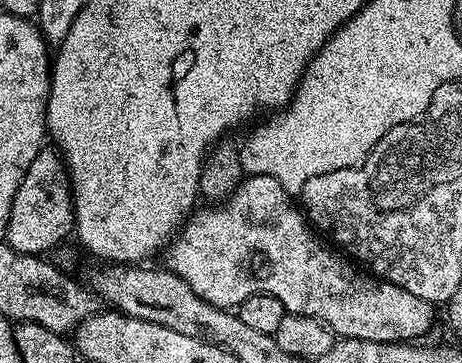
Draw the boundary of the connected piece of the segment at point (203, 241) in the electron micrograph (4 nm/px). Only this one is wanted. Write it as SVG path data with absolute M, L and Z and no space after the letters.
M252 175L243 178L242 183L233 191L229 200L221 205L206 205L206 208L195 210L190 218L182 225L182 230L170 240L165 248L166 255L165 266L179 275L188 283L192 289L192 293L196 293L204 301L208 301L214 307L224 307L227 309L238 308L248 297L253 295L271 295L276 297L276 301L280 301L280 305L284 305L284 309L291 315L303 315L309 319L320 319L335 336L343 339L363 339L364 341L376 341L377 343L408 343L411 341L421 340L421 335L426 335L430 331L430 326L434 323L435 304L424 301L420 297L416 297L416 293L408 293L408 289L400 289L394 283L387 283L386 280L375 277L373 274L366 273L362 276L350 262L347 261L337 250L329 251L320 240L319 236L312 230L311 224L308 222L305 214L300 210L299 204L292 200L291 192L284 189L284 185L280 185L280 181L276 181L267 175Z

